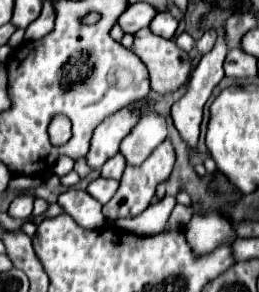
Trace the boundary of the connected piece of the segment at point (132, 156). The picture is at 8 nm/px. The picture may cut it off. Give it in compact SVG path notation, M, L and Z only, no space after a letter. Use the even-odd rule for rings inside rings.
M146 113L138 125L122 139L120 153L128 167L140 167L150 153L166 139L166 123L160 115Z

